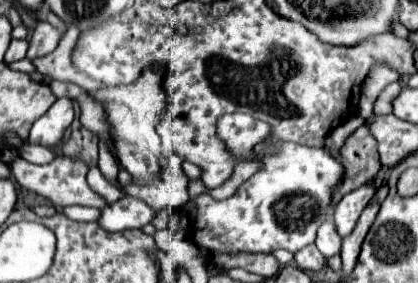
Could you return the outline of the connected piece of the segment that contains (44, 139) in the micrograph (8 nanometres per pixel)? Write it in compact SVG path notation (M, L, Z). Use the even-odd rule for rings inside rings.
M57 98L57 102L33 124L27 140L31 144L55 146L61 142L71 122L73 122L73 102L69 98Z

